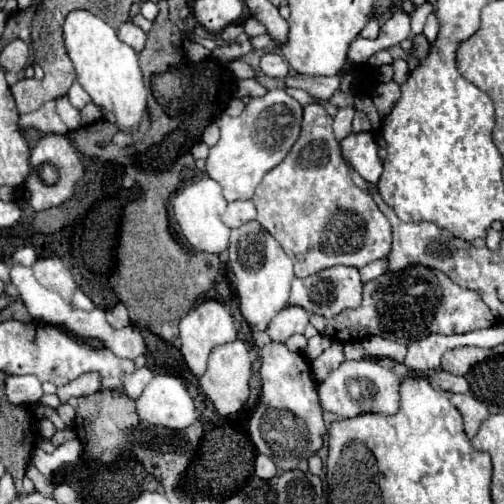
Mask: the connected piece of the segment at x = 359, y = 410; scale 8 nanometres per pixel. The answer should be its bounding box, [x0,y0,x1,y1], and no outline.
[316,360,400,418]

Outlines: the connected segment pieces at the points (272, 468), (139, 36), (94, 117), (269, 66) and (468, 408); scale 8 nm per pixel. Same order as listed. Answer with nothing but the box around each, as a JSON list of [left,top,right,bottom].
[[254,454,278,480],[116,22,146,52],[80,104,102,124],[260,52,290,78],[450,394,488,438]]

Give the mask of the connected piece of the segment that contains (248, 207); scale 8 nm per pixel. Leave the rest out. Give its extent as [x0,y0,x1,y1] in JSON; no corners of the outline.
[224,200,256,228]

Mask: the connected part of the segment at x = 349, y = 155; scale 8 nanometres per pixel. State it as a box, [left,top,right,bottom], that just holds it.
[340,132,382,182]

